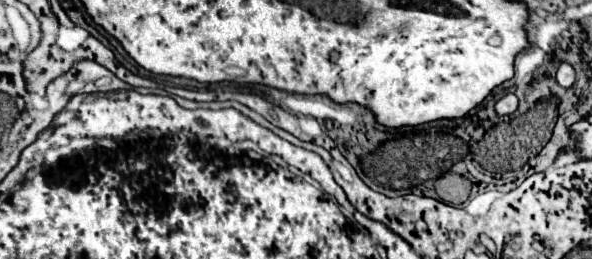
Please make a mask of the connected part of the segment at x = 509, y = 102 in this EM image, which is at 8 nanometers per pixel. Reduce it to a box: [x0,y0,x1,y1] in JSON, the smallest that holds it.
[495,94,517,116]

